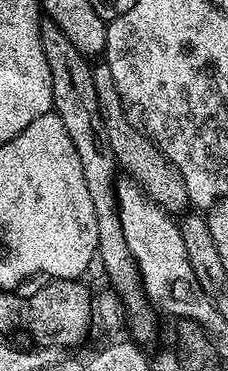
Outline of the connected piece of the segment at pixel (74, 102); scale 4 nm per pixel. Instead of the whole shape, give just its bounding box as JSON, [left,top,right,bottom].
[40,18,159,346]

